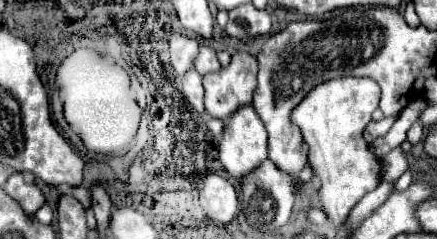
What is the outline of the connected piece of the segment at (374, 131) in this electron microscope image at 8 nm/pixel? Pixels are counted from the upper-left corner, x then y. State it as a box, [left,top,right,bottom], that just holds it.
[365,117,395,141]

